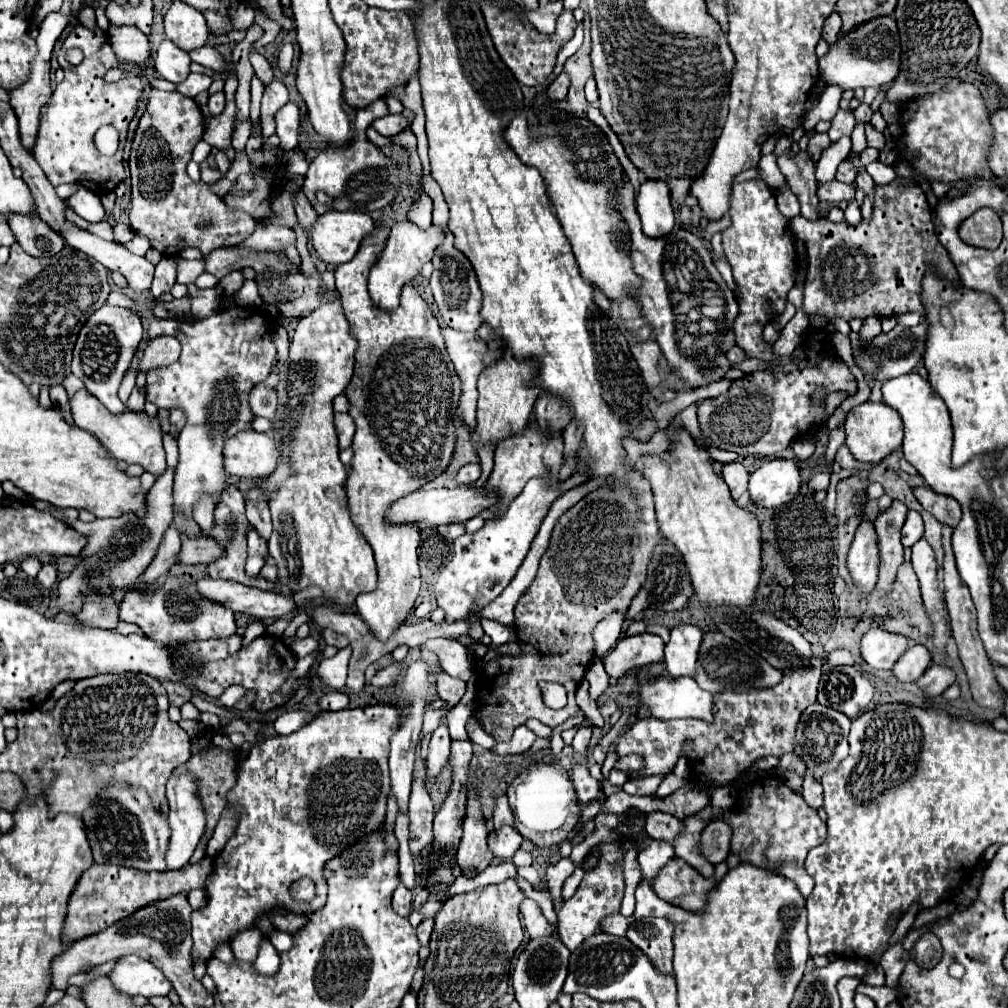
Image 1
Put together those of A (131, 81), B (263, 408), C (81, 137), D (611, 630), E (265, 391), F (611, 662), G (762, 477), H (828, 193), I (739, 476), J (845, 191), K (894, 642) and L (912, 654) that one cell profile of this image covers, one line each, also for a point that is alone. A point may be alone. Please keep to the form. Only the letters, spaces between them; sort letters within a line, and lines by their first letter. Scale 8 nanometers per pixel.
A C
B E
D
F
G
H J
I
K
L

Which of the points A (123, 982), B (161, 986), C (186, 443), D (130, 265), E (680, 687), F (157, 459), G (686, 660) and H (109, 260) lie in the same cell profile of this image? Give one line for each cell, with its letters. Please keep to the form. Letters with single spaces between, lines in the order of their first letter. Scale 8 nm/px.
A B
C
D H
E
F
G

